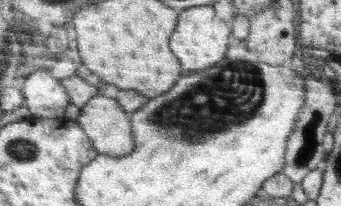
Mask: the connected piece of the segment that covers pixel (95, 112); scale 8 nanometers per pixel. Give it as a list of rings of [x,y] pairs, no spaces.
[[[101,92],[81,110],[78,121],[88,132],[100,154],[126,156],[137,149],[132,114],[125,110],[117,98],[106,97]]]

